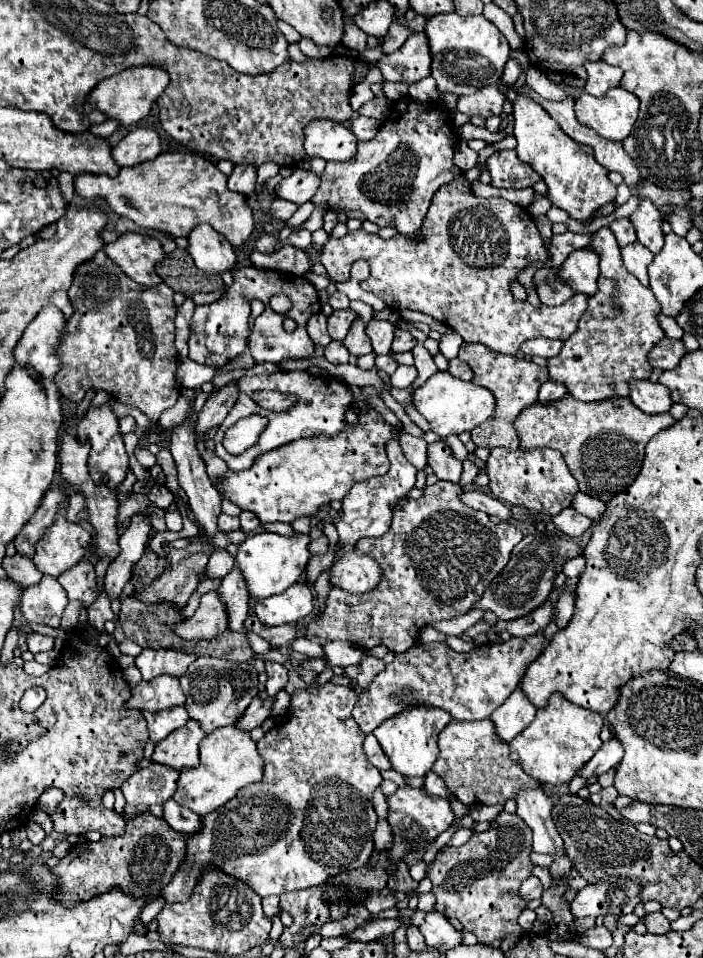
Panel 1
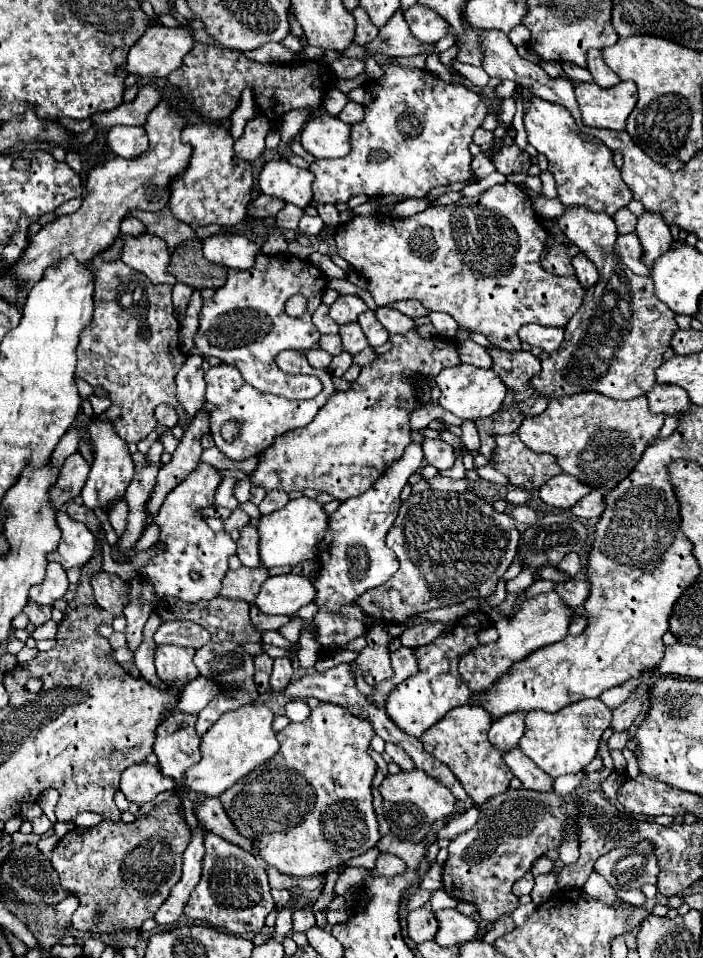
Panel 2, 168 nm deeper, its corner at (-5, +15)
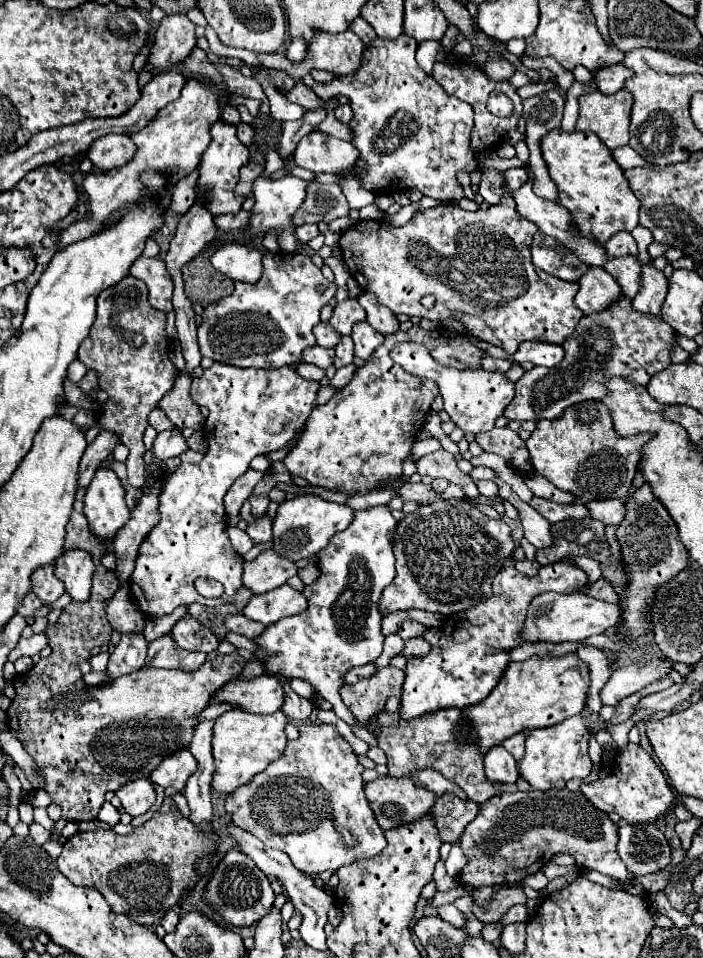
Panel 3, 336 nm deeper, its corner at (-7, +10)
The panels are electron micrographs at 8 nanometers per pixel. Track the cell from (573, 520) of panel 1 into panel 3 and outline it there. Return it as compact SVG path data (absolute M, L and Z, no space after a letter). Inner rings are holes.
M605 499L591 501L589 513L593 519L599 519L605 525L619 525L625 519L625 501L623 499Z

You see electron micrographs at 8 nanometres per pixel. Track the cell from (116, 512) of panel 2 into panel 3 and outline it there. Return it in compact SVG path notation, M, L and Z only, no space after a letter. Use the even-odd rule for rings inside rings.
M129 275L119 285L105 289L97 297L97 319L91 325L89 337L77 351L79 361L83 361L87 369L97 371L99 387L108 394L97 421L103 429L115 431L127 445L129 457L125 465L133 487L145 485L147 465L143 461L143 431L149 425L147 415L155 409L179 375L177 367L167 357L167 347L165 313L151 309L147 301L147 287Z

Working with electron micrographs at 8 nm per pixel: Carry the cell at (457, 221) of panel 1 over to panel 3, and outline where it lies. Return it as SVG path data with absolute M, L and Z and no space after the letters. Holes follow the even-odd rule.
M513 197L501 199L499 205L491 205L487 211L463 211L457 205L449 207L433 207L415 211L413 219L403 227L393 227L387 221L359 221L353 229L341 235L341 251L343 261L349 267L349 273L361 289L371 291L377 301L389 307L395 315L405 313L409 317L427 317L435 321L443 321L447 317L457 317L465 325L465 329L491 345L501 347L505 353L515 355L523 341L543 341L561 345L577 327L583 313L573 303L579 285L561 281L541 269L535 271L531 263L529 245L533 241L533 231L537 227L523 217L517 217ZM425 295L435 297L435 305L431 309L421 305Z

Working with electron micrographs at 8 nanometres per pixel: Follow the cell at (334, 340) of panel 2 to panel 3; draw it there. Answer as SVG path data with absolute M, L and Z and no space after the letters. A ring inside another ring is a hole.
M309 347L303 353L303 361L317 365L321 369L327 369L333 363L333 349L321 349L321 347Z

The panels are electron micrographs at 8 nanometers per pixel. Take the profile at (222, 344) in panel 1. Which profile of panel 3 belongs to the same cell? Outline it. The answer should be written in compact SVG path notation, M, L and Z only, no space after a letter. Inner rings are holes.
M267 253L263 257L265 271L257 285L245 285L241 281L235 283L233 295L207 305L203 313L203 321L199 325L199 347L205 357L213 361L237 365L237 367L255 367L255 369L273 369L283 365L295 365L301 361L301 353L307 347L315 345L313 327L319 323L319 311L327 305L335 293L337 285L327 281L321 269L311 261L309 255L303 253ZM317 285L325 285L327 291L323 295L317 293Z

